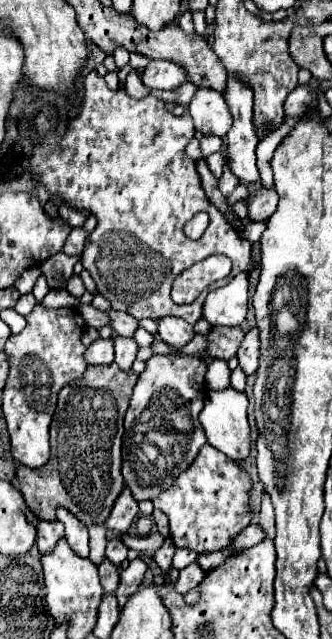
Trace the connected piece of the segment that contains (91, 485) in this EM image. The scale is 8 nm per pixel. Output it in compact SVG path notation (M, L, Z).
M115 363L111 365L95 365L87 367L83 377L59 393L59 403L55 411L55 419L51 423L51 457L47 465L41 469L17 469L17 479L21 493L25 497L25 503L35 513L37 519L43 521L57 521L55 513L59 507L65 507L69 513L73 513L83 525L105 525L105 521L111 515L111 507L115 505L115 499L123 491L123 475L121 475L121 437L123 437L123 419L125 411L129 407L129 399L133 395L133 381L127 379Z

